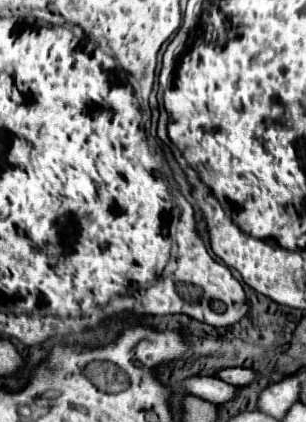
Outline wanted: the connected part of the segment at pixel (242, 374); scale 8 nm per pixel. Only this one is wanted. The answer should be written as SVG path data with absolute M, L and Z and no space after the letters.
M231 367L231 369L221 369L217 373L217 377L229 385L235 385L235 387L241 387L241 385L247 385L253 381L255 377L255 371L251 369L241 369L241 367Z

